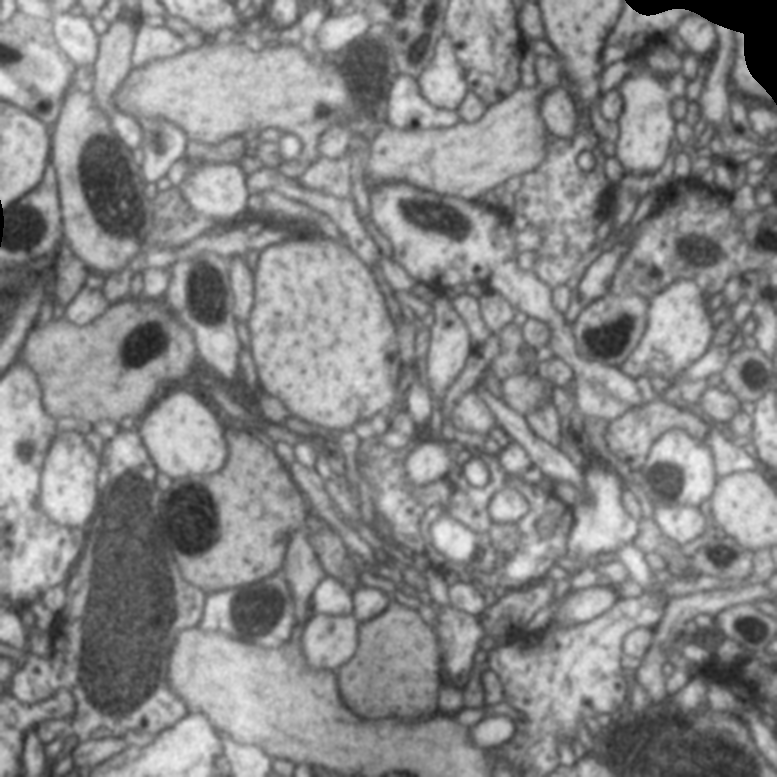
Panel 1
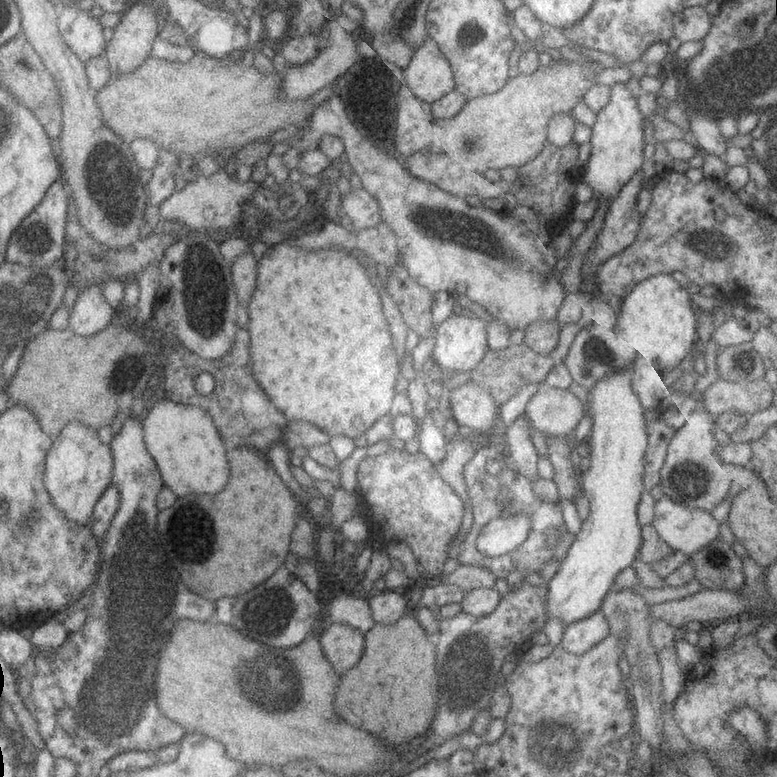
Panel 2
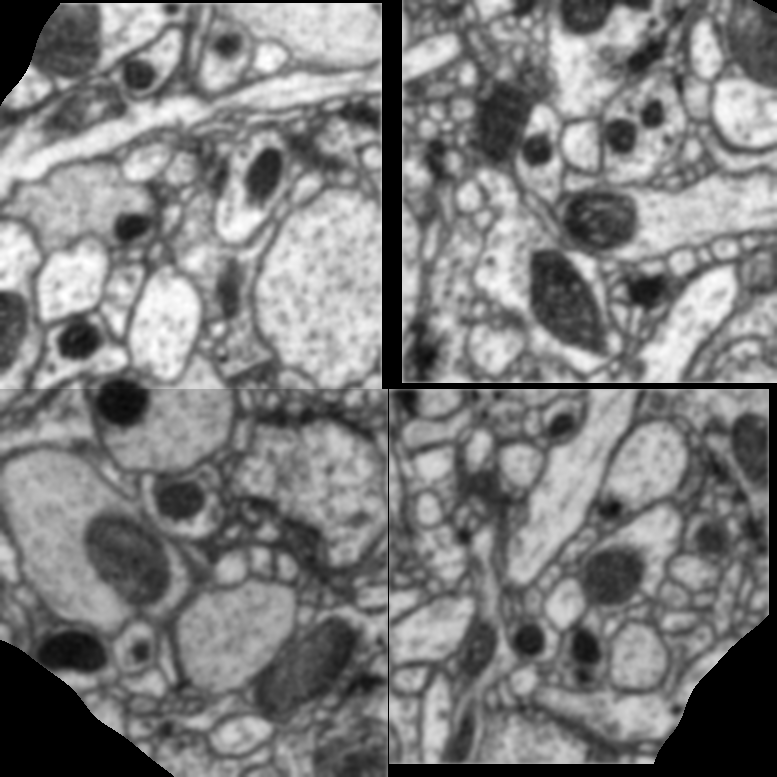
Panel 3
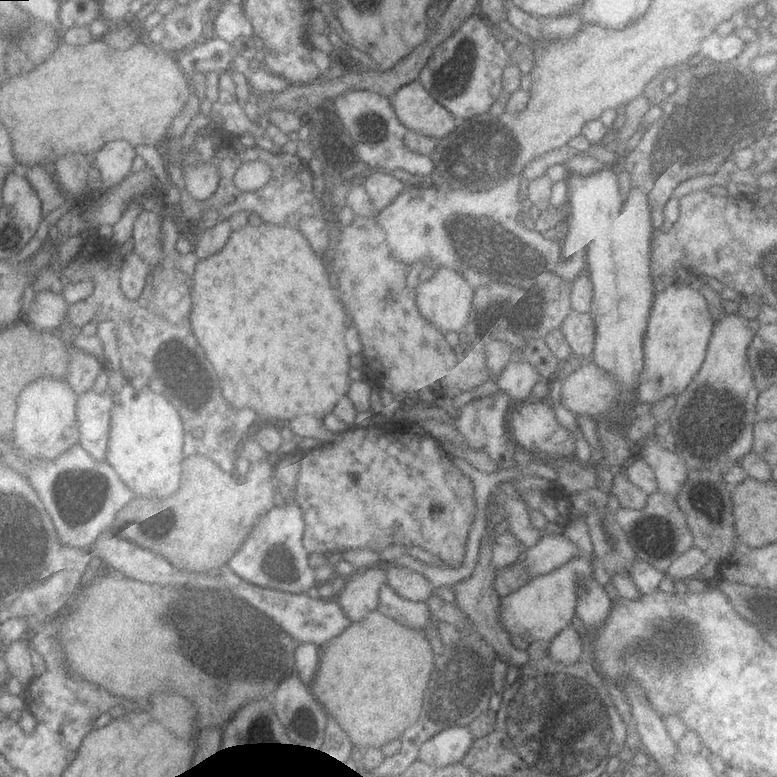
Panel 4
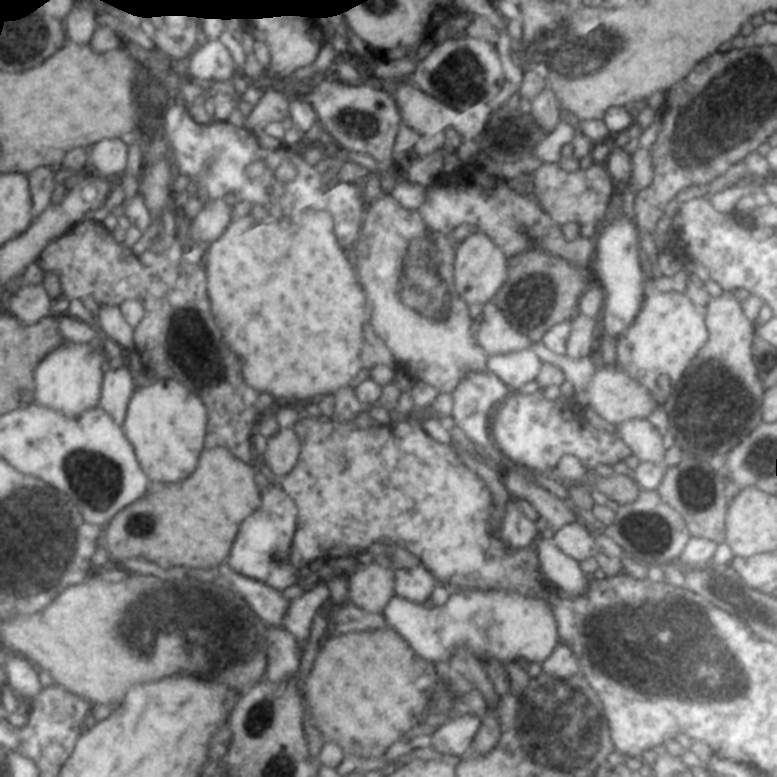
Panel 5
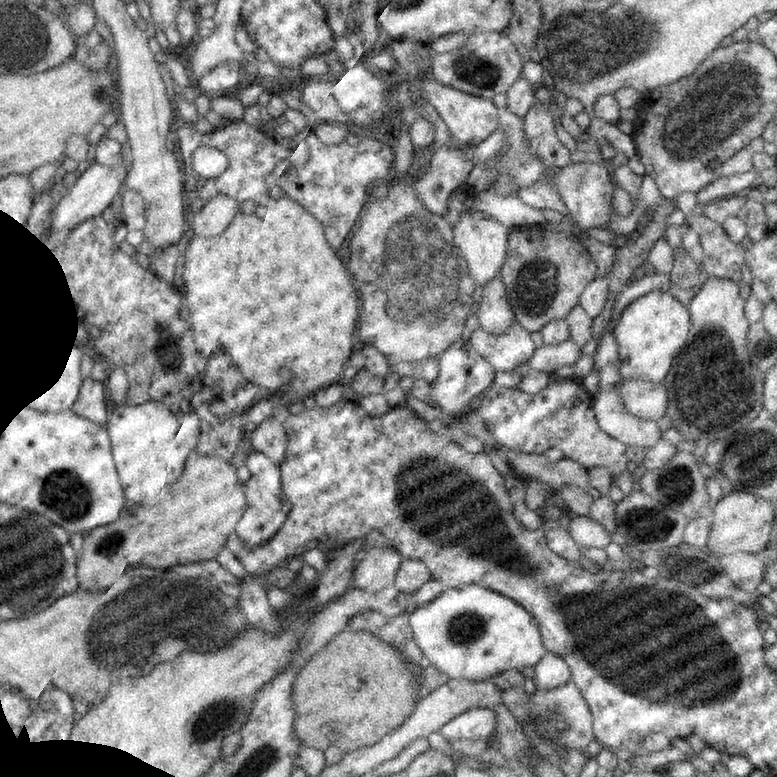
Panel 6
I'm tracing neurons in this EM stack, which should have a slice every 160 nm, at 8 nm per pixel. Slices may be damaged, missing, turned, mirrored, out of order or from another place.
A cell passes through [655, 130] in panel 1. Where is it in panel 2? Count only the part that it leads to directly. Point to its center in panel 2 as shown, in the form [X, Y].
[616, 139]

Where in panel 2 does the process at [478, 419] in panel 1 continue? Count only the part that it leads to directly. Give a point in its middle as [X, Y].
[473, 406]

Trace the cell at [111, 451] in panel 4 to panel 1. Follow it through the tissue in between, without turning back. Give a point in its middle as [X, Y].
[184, 438]

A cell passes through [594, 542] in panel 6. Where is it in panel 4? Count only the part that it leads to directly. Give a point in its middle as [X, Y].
[552, 550]

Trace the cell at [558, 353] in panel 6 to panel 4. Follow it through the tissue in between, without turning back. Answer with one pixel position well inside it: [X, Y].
[577, 328]

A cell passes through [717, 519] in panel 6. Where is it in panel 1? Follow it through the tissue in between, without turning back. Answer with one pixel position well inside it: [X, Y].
[744, 506]

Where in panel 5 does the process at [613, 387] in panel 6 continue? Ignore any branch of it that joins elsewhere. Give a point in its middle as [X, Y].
[637, 434]

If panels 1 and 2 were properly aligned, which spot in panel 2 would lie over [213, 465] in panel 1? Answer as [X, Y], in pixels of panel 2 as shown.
[225, 477]

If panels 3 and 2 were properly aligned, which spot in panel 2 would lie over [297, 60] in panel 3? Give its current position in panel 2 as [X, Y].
[168, 150]

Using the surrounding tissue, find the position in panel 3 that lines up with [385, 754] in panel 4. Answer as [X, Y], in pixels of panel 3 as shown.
[195, 710]

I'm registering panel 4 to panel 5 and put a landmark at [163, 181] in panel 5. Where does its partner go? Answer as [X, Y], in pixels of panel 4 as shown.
[161, 184]

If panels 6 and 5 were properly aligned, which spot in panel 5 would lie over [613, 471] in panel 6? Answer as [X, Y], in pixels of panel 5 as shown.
[619, 476]

